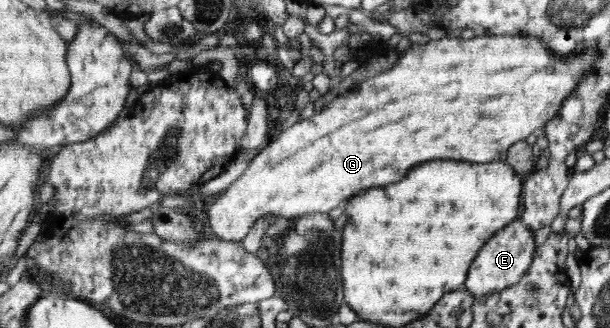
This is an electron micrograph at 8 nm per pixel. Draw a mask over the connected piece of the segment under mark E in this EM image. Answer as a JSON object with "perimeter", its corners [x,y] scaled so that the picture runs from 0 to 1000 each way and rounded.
{"perimeter":[[[849,662],[800,729],[800,738],[784,762],[777,799],[767,817],[767,848],[761,860],[764,881],[777,899],[777,915],[790,899],[825,887],[857,851],[859,832],[869,817],[872,787],[875,787],[879,762],[875,720],[869,692]]]}

